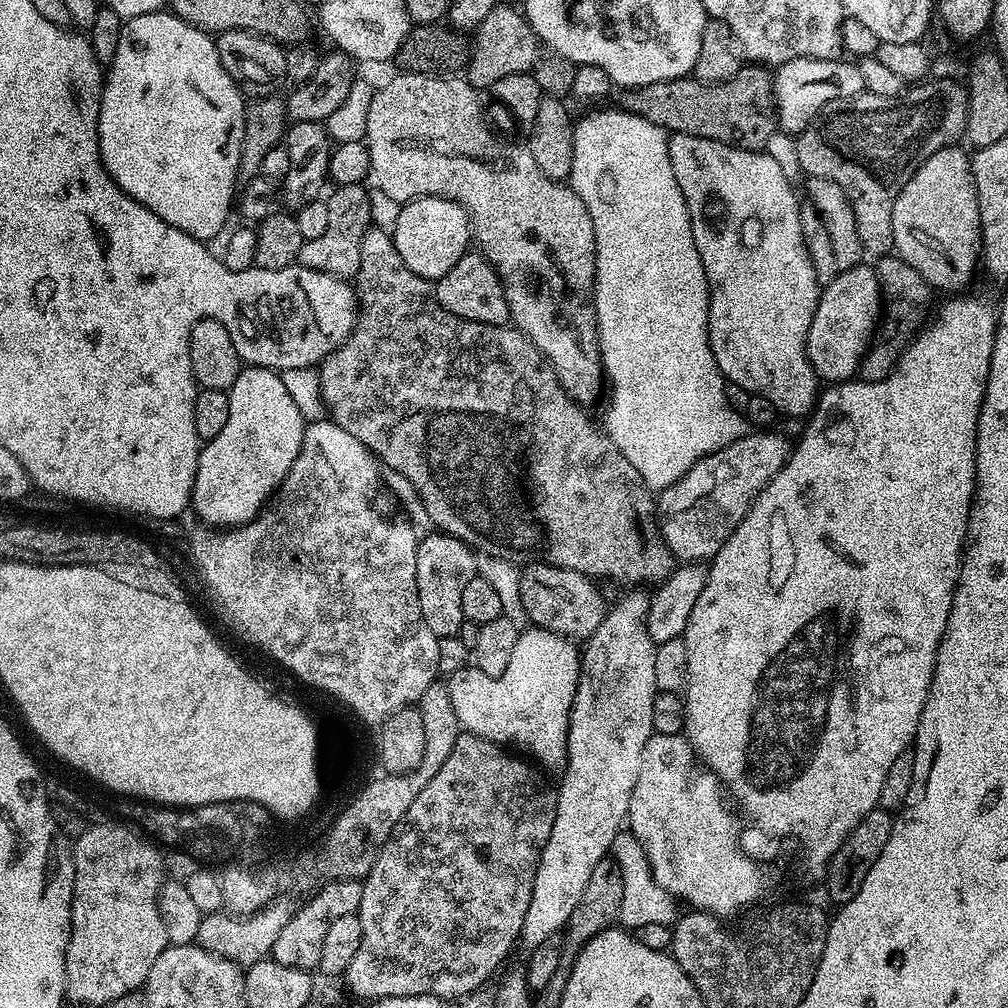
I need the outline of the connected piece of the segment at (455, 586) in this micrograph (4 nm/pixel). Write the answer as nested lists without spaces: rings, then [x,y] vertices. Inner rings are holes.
[[[436,530],[433,536],[419,541],[416,546],[416,589],[418,606],[428,629],[438,638],[457,635],[462,621],[460,603],[462,586],[476,577],[476,556],[473,549],[458,538]]]

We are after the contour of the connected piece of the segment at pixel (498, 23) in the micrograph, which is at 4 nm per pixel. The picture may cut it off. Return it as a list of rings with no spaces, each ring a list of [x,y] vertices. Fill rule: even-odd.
[[[504,2],[497,3],[496,8],[490,10],[490,14],[486,14],[486,18],[482,18],[480,25],[474,29],[474,39],[470,44],[466,69],[467,83],[476,90],[490,90],[494,82],[498,82],[498,78],[532,72],[541,52],[541,45],[523,11],[519,7],[511,8]]]

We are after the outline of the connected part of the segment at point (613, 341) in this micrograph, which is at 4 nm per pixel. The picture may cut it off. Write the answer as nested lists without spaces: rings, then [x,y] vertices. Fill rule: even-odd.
[[[615,106],[609,107],[609,112],[596,112],[593,116],[588,116],[585,120],[577,119],[572,129],[574,138],[574,162],[572,163],[572,174],[570,177],[570,187],[586,202],[586,210],[590,214],[590,222],[594,226],[594,238],[596,239],[596,281],[592,287],[592,306],[596,312],[596,337],[600,343],[600,360],[604,364],[604,374],[607,383],[612,384],[612,397],[608,400],[608,409],[604,412],[603,431],[622,450],[622,454],[629,460],[630,466],[638,470],[642,482],[647,488],[651,488],[653,493],[659,494],[668,488],[694,462],[701,460],[706,454],[722,450],[730,446],[738,438],[747,436],[750,425],[745,413],[740,412],[728,401],[729,389],[726,387],[724,375],[718,370],[718,362],[714,362],[714,354],[710,350],[708,341],[708,297],[710,295],[710,285],[702,258],[694,246],[694,234],[692,233],[692,223],[687,208],[677,206],[671,208],[668,205],[668,184],[670,188],[670,165],[668,162],[668,136],[664,129],[654,126],[654,122],[646,122],[633,112],[625,112]]]

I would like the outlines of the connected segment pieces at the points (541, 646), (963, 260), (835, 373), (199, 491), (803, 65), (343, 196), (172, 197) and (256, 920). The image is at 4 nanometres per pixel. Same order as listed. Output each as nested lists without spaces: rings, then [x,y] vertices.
[[[525,627],[518,642],[514,642],[510,666],[506,666],[500,676],[487,676],[475,666],[465,666],[447,677],[450,702],[454,704],[454,714],[458,714],[461,729],[501,746],[513,744],[517,753],[527,754],[541,769],[563,769],[568,760],[568,719],[580,677],[580,657],[577,645],[568,638],[548,629]]]
[[[960,146],[943,148],[926,162],[917,166],[916,172],[902,186],[898,198],[894,201],[894,214],[892,215],[894,226],[894,242],[892,243],[895,255],[902,257],[928,285],[934,289],[940,288],[944,294],[960,294],[964,287],[976,276],[976,268],[981,267],[982,253],[980,250],[980,211],[978,210],[978,190],[974,186],[974,174],[972,173],[972,161],[969,153],[963,152]]]
[[[861,262],[853,268],[837,271],[834,282],[823,285],[820,301],[814,310],[814,318],[810,322],[810,330],[806,334],[806,342],[804,343],[810,366],[821,381],[847,382],[857,375],[860,360],[874,339],[874,333],[877,331],[881,316],[882,297],[875,267],[868,265],[867,268],[867,263]]]
[[[241,367],[234,386],[226,391],[230,418],[225,428],[200,449],[190,505],[200,522],[216,530],[250,523],[269,503],[286,474],[290,474],[298,450],[302,450],[306,427],[304,416],[294,398],[290,398],[279,371]]]
[[[794,58],[790,62],[781,64],[775,69],[772,78],[772,93],[776,99],[779,131],[798,134],[827,104],[832,104],[835,100],[847,102],[863,91],[865,91],[864,84],[857,65],[844,58],[835,60]]]
[[[342,184],[331,189],[332,197],[326,200],[330,222],[319,238],[304,242],[299,263],[306,268],[336,276],[339,280],[351,281],[356,277],[362,262],[362,238],[373,223],[372,200],[366,189],[364,184]]]
[[[161,10],[150,14],[138,14],[138,18],[123,21],[118,50],[114,53],[111,64],[107,65],[106,75],[102,80],[100,93],[100,113],[98,114],[98,146],[100,147],[100,160],[104,169],[114,178],[116,185],[130,198],[134,198],[142,206],[146,206],[162,222],[170,222],[178,230],[190,234],[201,242],[212,242],[212,239],[225,231],[224,223],[228,220],[228,211],[233,211],[234,197],[238,192],[238,162],[242,154],[242,138],[244,137],[244,110],[246,107],[245,93],[226,74],[226,66],[222,66],[222,58],[218,58],[215,39],[209,33],[193,24],[187,24],[184,19],[171,10]]]
[[[281,894],[264,908],[248,915],[229,915],[224,910],[210,912],[200,917],[195,943],[206,949],[207,952],[213,952],[215,956],[221,956],[241,966],[247,966],[265,959],[271,953],[282,926],[286,926],[286,922],[290,922],[293,911],[294,903],[292,904],[291,898],[288,897],[288,894]]]

